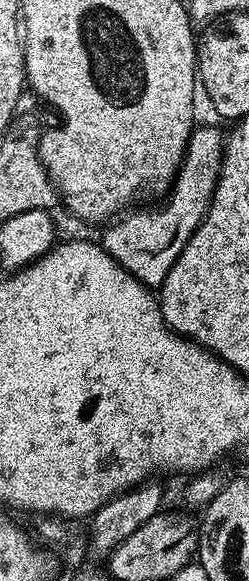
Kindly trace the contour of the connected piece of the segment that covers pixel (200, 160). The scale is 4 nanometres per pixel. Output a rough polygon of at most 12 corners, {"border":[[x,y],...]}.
{"border":[[195,126],[159,211],[105,228],[100,246],[161,288],[210,211],[224,135]]}

